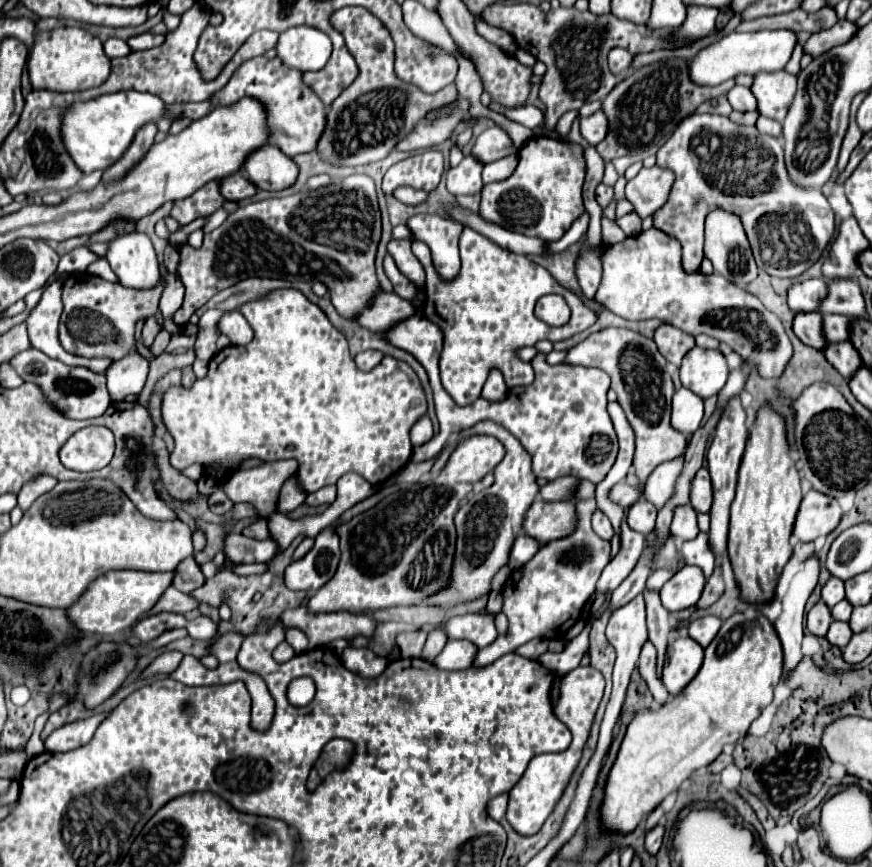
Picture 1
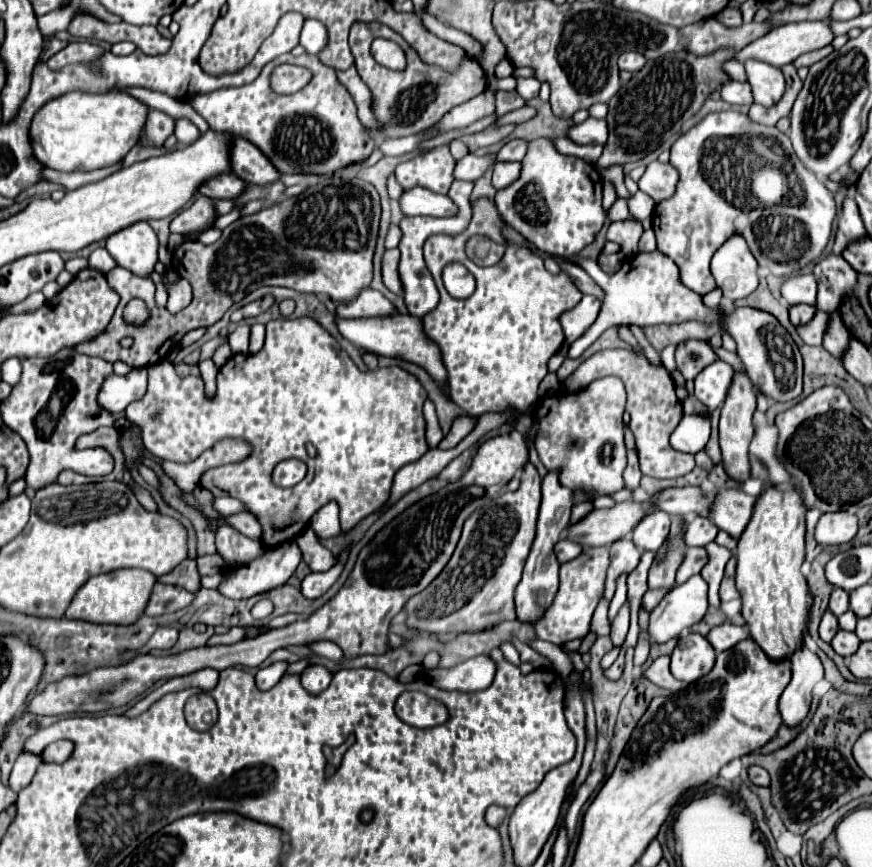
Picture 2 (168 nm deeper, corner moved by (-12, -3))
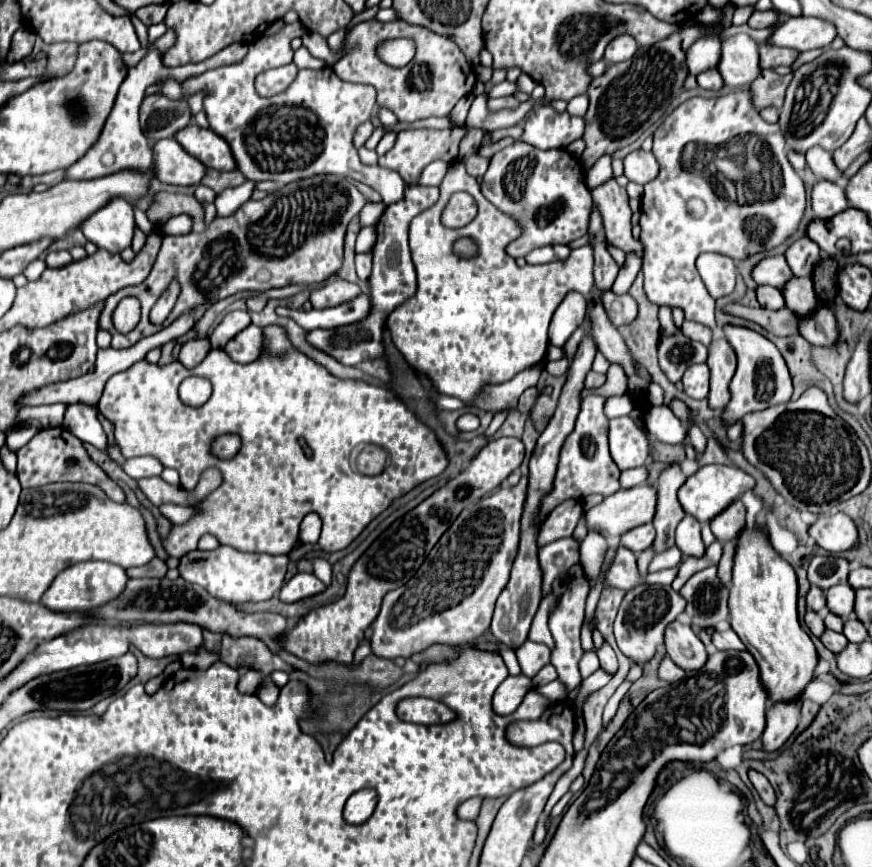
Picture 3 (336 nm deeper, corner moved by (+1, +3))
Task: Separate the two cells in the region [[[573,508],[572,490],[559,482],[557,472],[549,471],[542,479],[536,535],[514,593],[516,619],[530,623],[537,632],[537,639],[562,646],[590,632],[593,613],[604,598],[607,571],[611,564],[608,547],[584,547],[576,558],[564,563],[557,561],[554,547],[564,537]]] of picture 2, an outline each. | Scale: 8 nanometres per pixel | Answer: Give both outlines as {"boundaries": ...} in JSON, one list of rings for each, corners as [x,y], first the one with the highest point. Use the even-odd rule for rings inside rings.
{"boundaries":[[[[549,471],[542,479],[542,499],[536,522],[536,535],[532,541],[530,554],[524,563],[522,578],[517,583],[514,593],[516,619],[522,623],[538,621],[547,607],[554,602],[555,593],[558,593],[560,562],[554,554],[554,547],[564,537],[573,508],[572,490],[568,490],[559,482],[557,472]]],[[[584,547],[576,558],[560,563],[559,588],[554,602],[547,607],[538,621],[530,622],[537,632],[537,639],[564,646],[565,643],[585,637],[590,632],[593,613],[599,601],[604,598],[610,564],[608,547]]]]}

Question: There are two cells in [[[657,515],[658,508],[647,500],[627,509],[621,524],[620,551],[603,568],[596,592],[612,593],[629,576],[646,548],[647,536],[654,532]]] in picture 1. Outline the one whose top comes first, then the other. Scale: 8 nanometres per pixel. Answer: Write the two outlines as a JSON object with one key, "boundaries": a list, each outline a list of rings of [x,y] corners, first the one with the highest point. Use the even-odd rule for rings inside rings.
{"boundaries":[[[[644,500],[627,509],[625,520],[632,531],[638,531],[647,538],[654,532],[657,515],[658,508],[655,508],[654,503]]],[[[622,520],[620,535],[620,551],[612,561],[603,568],[596,584],[596,592],[609,594],[625,580],[635,567],[639,557],[646,548],[646,537],[638,531],[632,531],[627,525],[627,520]]]]}

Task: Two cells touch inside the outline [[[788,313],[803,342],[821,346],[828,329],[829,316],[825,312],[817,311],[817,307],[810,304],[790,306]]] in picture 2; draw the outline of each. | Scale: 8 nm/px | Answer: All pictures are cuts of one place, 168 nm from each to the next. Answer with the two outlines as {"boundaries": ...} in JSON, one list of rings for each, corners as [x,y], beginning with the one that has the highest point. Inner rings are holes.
{"boundaries":[[[[797,304],[797,306],[790,306],[788,311],[790,321],[795,327],[803,326],[804,324],[811,322],[811,319],[815,317],[817,312],[816,306],[810,306],[810,304]]],[[[817,311],[815,317],[811,319],[811,322],[796,327],[796,330],[799,337],[803,339],[803,342],[813,344],[813,346],[821,346],[828,325],[829,316],[825,312]]]]}

